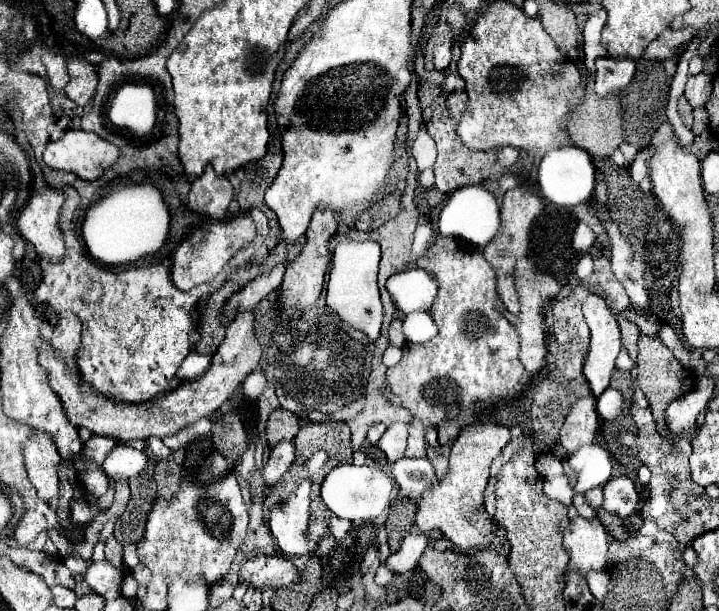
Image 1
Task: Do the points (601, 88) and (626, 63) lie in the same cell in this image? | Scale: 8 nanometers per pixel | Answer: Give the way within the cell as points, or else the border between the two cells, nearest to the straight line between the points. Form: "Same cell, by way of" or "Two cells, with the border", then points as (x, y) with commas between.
Same cell, by way of (613, 79)

